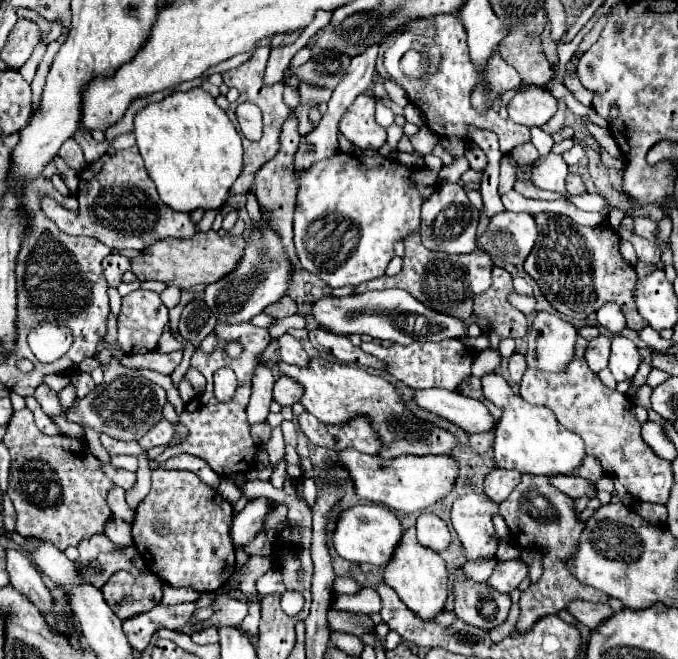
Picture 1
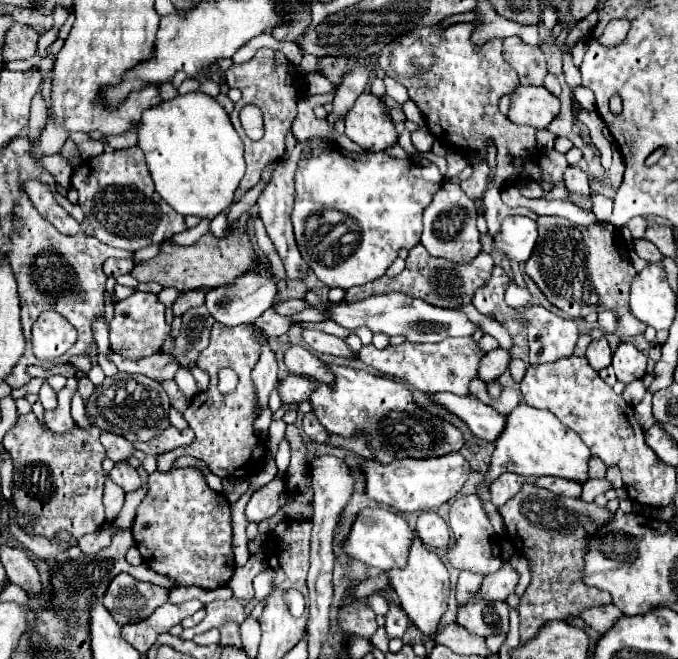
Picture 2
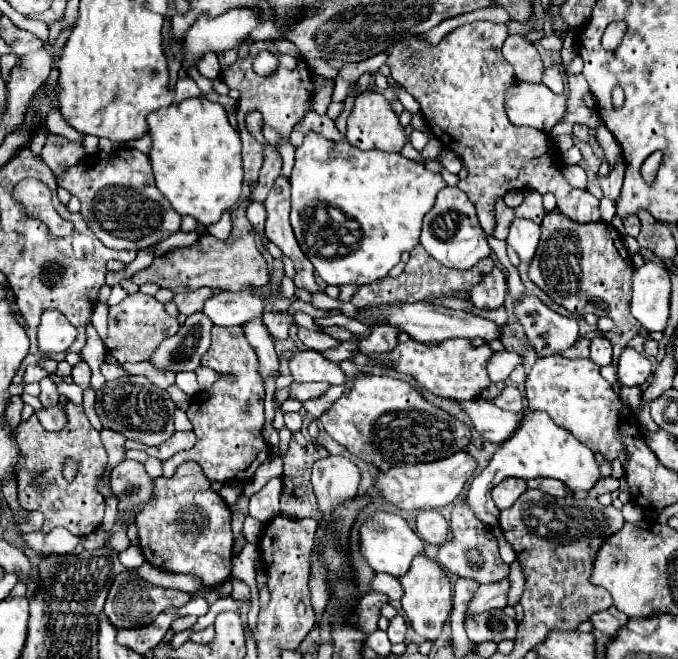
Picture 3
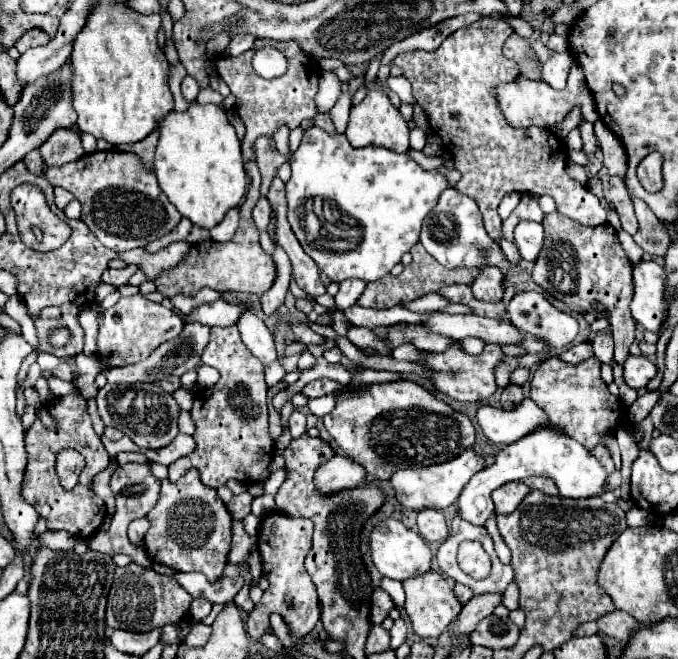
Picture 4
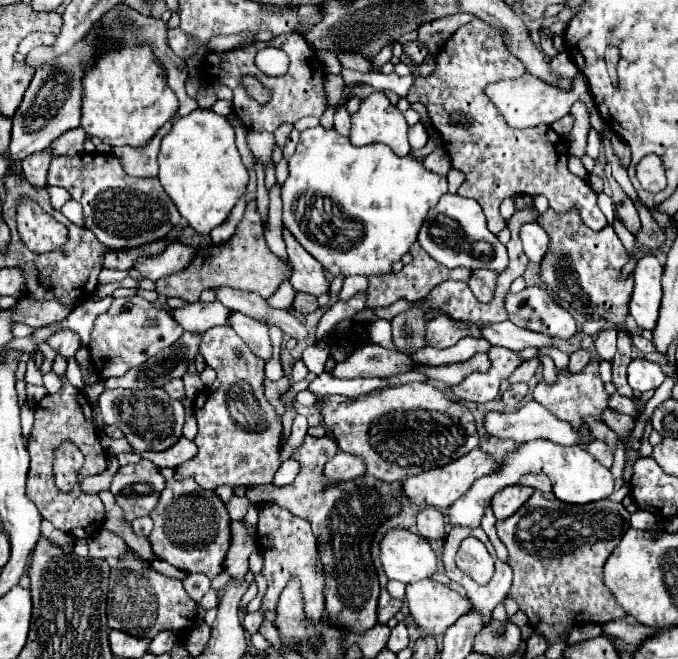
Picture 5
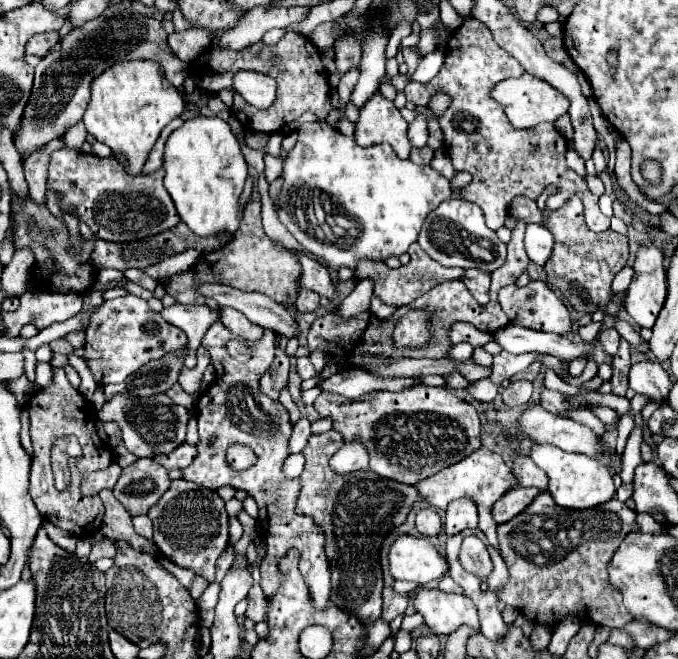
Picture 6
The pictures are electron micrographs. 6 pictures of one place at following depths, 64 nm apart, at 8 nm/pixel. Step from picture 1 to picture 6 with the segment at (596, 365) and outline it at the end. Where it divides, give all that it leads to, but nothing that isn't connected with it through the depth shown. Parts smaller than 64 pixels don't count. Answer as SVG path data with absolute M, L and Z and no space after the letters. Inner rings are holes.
M608 328L608 330L602 330L600 336L598 336L598 342L602 344L604 352L608 356L614 356L616 350L618 350L618 342L620 342L620 334L616 332L616 328Z

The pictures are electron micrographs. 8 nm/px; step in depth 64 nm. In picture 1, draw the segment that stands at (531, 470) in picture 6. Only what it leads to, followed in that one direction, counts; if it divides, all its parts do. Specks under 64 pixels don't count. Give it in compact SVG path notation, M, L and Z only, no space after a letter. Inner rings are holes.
M552 476L550 482L570 498L582 498L582 496L596 498L596 494L598 494L594 482L580 478L580 476Z

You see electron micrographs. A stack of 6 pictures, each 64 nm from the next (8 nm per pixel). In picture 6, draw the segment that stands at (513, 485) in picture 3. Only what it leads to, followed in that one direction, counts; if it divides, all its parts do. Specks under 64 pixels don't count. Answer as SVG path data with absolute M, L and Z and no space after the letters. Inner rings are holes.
M512 488L512 492L506 492L492 508L492 516L498 524L502 522L508 522L510 518L514 518L516 514L520 514L532 500L534 496L538 494L536 488Z

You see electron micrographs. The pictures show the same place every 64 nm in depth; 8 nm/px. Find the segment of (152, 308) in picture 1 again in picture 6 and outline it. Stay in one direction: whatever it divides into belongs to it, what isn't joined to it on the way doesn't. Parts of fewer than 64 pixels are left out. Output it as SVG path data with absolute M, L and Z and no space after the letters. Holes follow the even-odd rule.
M124 296L106 300L90 318L84 344L84 360L90 366L100 386L108 382L124 382L132 372L148 360L162 358L166 352L180 352L186 346L186 336L180 328L162 320L160 312L150 310L148 302L138 296Z

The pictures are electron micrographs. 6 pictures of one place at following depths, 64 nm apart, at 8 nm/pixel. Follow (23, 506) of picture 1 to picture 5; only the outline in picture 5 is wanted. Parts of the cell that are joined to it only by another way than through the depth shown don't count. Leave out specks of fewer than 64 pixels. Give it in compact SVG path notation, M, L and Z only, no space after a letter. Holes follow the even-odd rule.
M62 378L64 388L58 394L46 394L42 402L36 404L36 414L34 414L34 428L28 438L28 452L30 452L30 470L28 470L28 480L26 480L26 492L28 498L34 500L38 512L42 518L54 524L54 528L72 534L76 538L90 538L94 532L102 528L104 522L104 504L98 494L86 494L76 486L70 492L60 492L54 484L54 474L52 474L52 458L54 450L58 444L70 440L76 442L80 452L84 454L84 472L80 472L80 482L90 476L90 474L102 474L108 464L108 454L100 444L100 438L96 434L96 428L90 418L92 404L88 398L82 394L82 390L74 388L66 378Z

